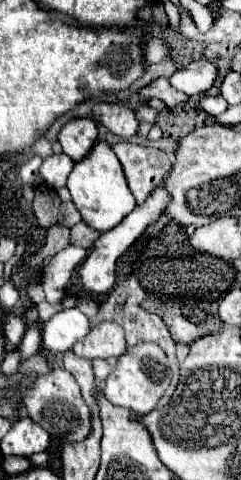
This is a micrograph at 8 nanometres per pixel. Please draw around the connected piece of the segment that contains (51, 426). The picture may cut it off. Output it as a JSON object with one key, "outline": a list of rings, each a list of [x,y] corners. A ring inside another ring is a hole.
{"outline":[[[55,367],[49,375],[37,377],[35,385],[25,393],[23,403],[25,403],[27,415],[55,439],[83,441],[91,431],[89,407],[85,405],[83,397],[81,397],[81,391],[79,391],[75,377],[71,373],[67,373],[65,369]]]}

